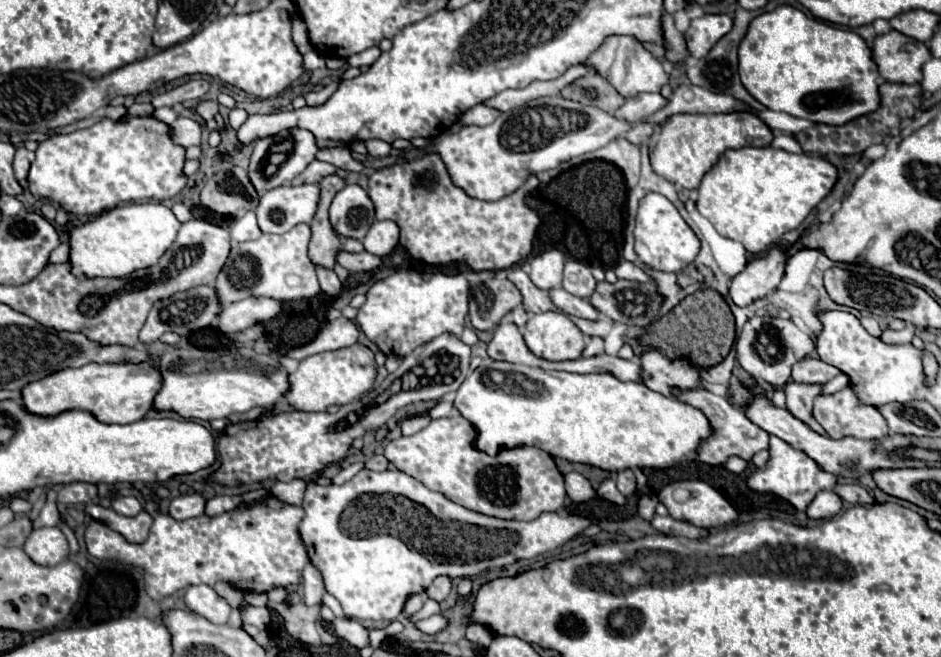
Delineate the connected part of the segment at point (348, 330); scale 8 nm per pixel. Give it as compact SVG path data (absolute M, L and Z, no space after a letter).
M339 318L339 320L329 322L309 346L295 348L295 350L289 352L289 356L293 354L293 358L301 360L305 356L319 354L319 352L349 348L349 346L353 346L357 342L357 336L359 336L359 328L355 326L355 322L351 322L347 318Z

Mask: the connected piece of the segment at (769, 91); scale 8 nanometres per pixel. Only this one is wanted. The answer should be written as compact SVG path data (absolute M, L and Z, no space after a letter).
M777 6L751 20L739 44L739 76L763 106L795 118L841 126L877 108L879 72L867 42L831 24L807 18L795 6Z

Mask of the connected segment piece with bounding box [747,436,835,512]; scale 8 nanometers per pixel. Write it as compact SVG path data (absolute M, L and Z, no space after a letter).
M771 436L771 448L769 448L769 454L771 454L771 460L767 464L765 470L755 470L749 478L747 478L747 484L757 490L757 492L773 492L777 496L781 496L783 500L791 502L795 506L795 510L803 512L809 502L815 498L817 492L821 490L831 490L835 486L835 476L829 474L829 472L823 472L817 468L817 464L807 458L803 452L799 450L793 450L787 442L783 442L781 438L777 436Z

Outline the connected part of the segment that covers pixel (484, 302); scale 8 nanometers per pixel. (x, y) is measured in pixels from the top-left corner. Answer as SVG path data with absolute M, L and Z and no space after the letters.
M467 272L467 280L471 286L469 318L477 330L483 330L483 332L493 330L503 320L505 314L509 314L513 308L517 308L523 302L523 296L515 288L515 284L509 282L507 278L497 278L493 272Z

